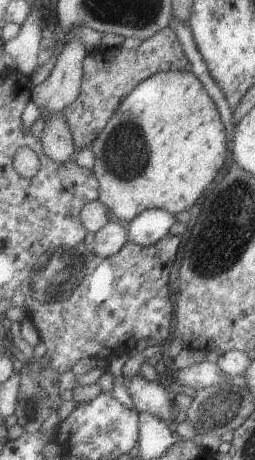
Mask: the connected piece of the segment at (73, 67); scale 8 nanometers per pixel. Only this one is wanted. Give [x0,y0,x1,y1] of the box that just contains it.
[33,33,89,118]

